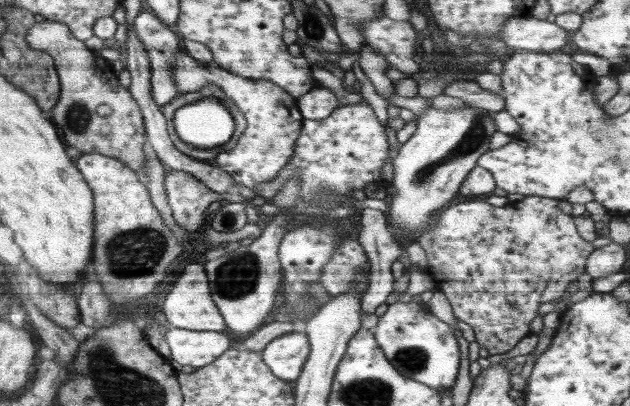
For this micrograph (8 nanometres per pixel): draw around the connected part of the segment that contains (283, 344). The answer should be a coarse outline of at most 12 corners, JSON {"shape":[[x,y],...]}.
{"shape":[[305,332],[286,333],[261,351],[275,378],[296,381],[310,352]]}

